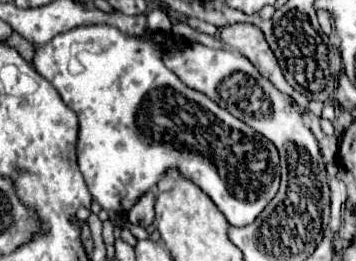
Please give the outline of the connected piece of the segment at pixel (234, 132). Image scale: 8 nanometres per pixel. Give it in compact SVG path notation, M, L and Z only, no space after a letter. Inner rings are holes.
M103 23L79 25L79 27L73 27L73 29L65 31L65 33L59 33L49 43L41 45L35 51L33 59L31 59L31 67L39 75L43 75L59 91L63 103L69 109L73 109L77 113L77 117L79 117L79 143L77 143L79 169L83 173L83 179L85 179L85 185L87 185L91 197L101 205L101 209L105 209L109 213L117 213L117 215L119 213L127 213L131 209L131 205L135 205L135 201L139 201L139 197L143 197L143 193L147 193L147 191L151 191L151 189L157 187L157 183L161 181L161 177L169 169L179 171L183 177L187 177L189 181L193 181L199 189L203 189L211 197L211 201L219 207L219 211L225 215L225 219L229 221L229 225L235 225L235 227L243 227L243 225L253 223L253 219L277 195L277 189L279 189L279 153L277 153L275 145L269 139L265 139L261 133L257 133L255 129L251 129L249 125L245 125L241 119L237 119L231 113L227 113L225 109L221 109L207 95L203 95L203 93L199 93L199 91L189 89L187 85L183 85L181 79L175 73L171 73L171 69L165 67L165 63L161 61L161 49L151 39L127 35L127 33L119 31L117 27L103 25Z

